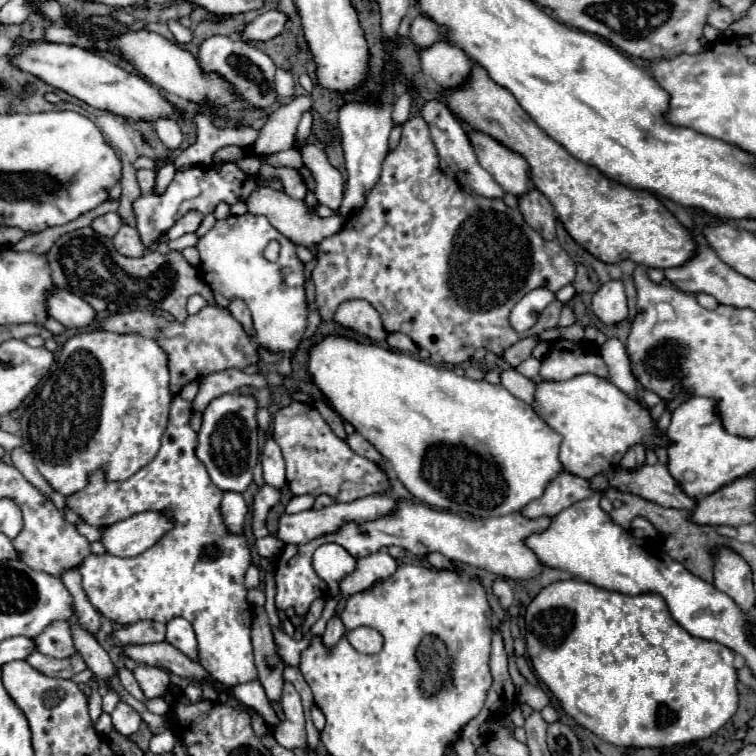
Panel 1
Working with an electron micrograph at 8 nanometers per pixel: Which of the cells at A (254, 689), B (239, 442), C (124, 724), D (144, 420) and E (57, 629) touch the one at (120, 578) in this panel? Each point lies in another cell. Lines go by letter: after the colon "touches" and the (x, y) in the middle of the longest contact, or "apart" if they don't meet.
A: touches (242, 683)
B: touches (204, 466)
C: apart
D: touches (139, 469)
E: apart

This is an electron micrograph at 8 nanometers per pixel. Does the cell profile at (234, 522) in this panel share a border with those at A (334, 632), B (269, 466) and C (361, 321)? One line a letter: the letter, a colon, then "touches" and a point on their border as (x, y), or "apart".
A: apart
B: apart
C: apart

